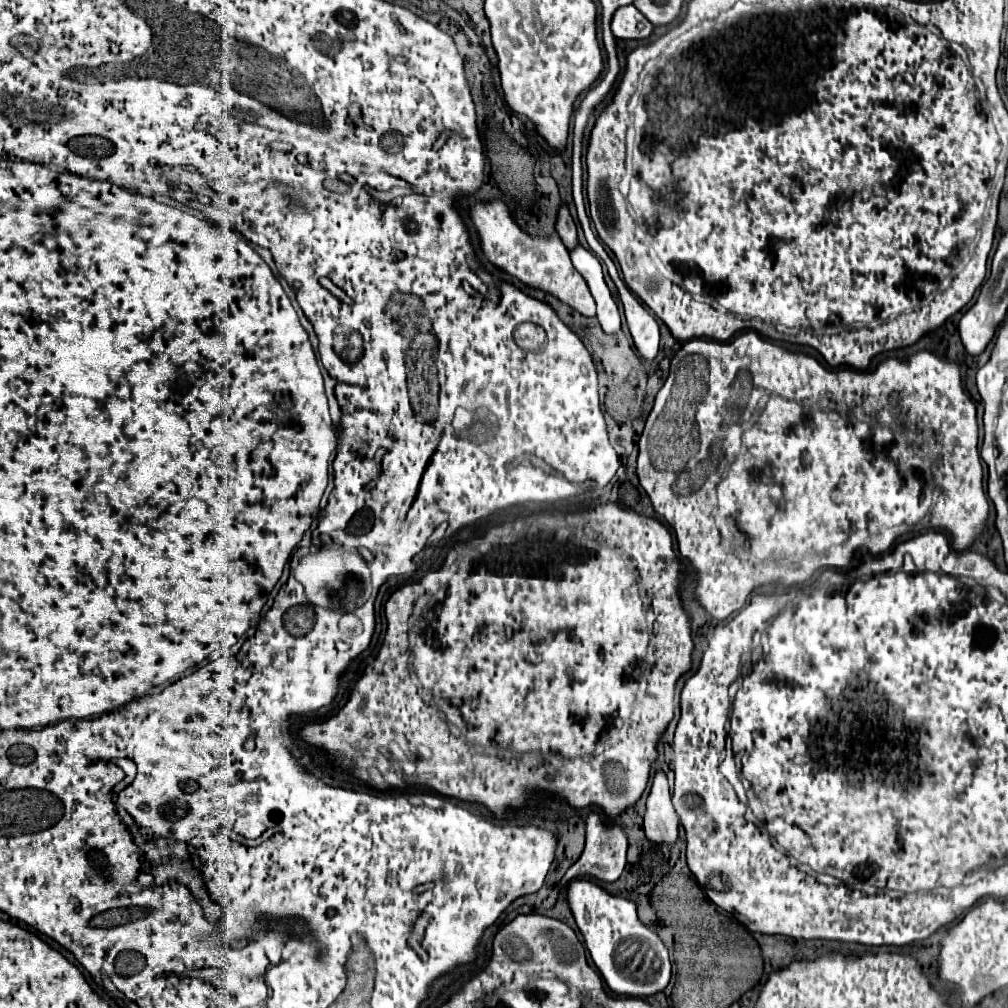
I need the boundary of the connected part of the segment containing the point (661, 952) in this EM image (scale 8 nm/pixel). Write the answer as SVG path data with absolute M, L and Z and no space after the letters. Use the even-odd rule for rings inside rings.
M573 880L567 896L575 922L583 934L583 942L611 992L619 996L647 998L667 988L671 978L669 952L661 938L639 922L631 900L611 896L589 880Z

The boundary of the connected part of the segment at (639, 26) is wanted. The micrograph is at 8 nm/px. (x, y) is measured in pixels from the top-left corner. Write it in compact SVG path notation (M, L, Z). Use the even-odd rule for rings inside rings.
M623 6L615 12L611 30L621 40L645 40L653 34L653 24L637 12L635 6Z

